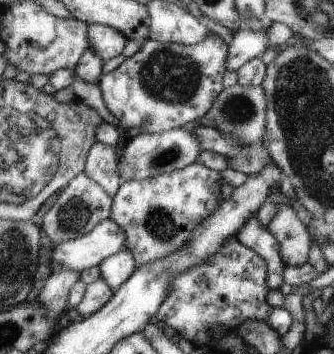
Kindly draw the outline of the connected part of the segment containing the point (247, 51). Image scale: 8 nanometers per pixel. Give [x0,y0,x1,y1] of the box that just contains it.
[225,23,268,72]

